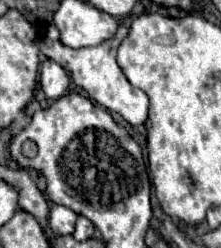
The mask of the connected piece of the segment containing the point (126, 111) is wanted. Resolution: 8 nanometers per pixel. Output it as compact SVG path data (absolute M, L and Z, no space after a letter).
M120 25L120 29L114 35L114 39L110 39L110 41L98 45L98 47L86 47L86 49L70 49L66 45L62 45L60 41L44 39L42 45L40 45L40 51L48 59L52 59L58 65L62 65L70 73L72 81L80 89L84 89L92 101L96 101L98 105L102 105L108 111L120 113L130 125L144 125L146 119L148 119L148 95L142 89L132 87L130 81L124 77L122 69L116 63L118 45L126 37L126 33L128 33L128 29L124 25Z

